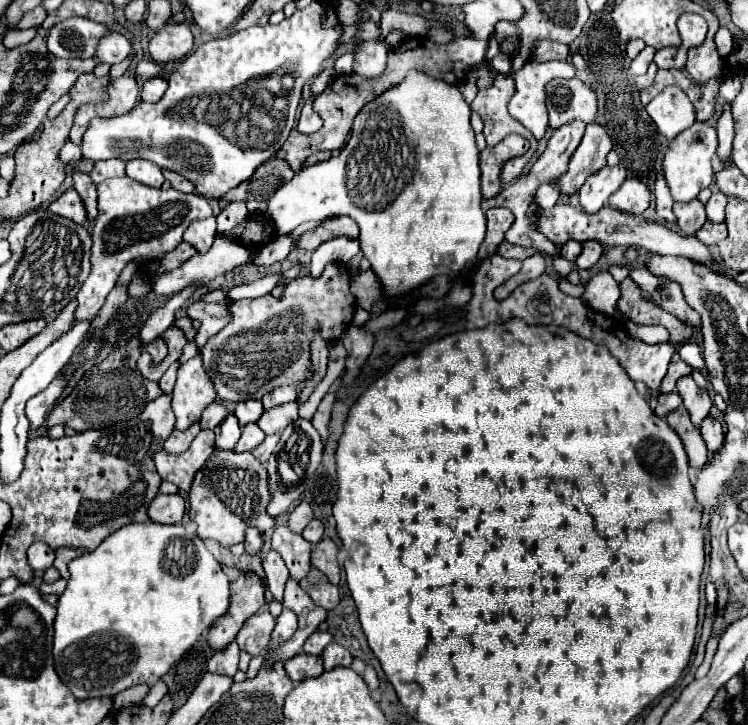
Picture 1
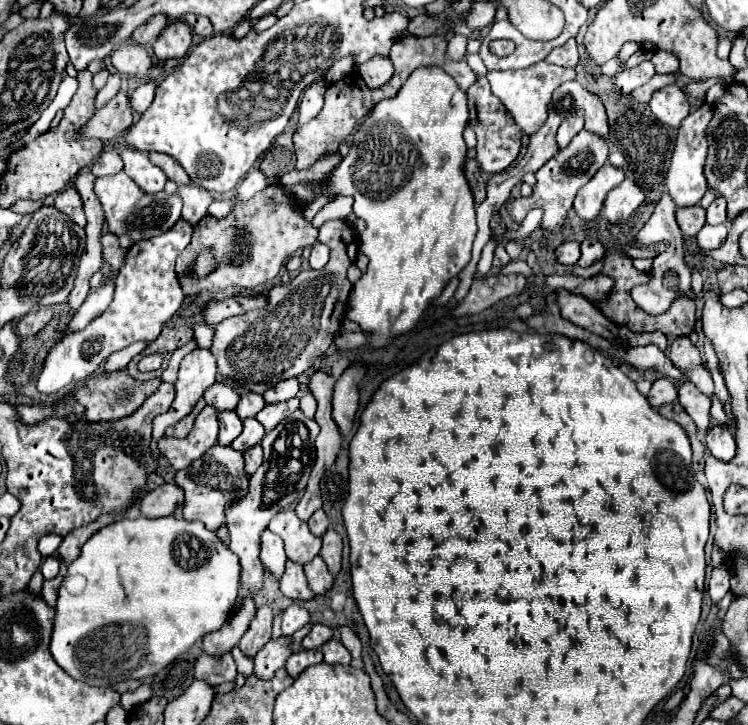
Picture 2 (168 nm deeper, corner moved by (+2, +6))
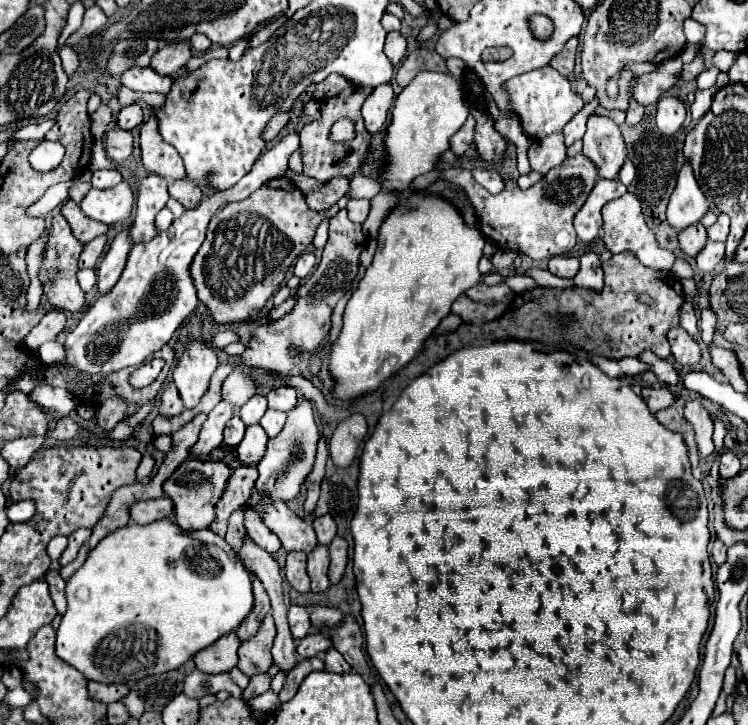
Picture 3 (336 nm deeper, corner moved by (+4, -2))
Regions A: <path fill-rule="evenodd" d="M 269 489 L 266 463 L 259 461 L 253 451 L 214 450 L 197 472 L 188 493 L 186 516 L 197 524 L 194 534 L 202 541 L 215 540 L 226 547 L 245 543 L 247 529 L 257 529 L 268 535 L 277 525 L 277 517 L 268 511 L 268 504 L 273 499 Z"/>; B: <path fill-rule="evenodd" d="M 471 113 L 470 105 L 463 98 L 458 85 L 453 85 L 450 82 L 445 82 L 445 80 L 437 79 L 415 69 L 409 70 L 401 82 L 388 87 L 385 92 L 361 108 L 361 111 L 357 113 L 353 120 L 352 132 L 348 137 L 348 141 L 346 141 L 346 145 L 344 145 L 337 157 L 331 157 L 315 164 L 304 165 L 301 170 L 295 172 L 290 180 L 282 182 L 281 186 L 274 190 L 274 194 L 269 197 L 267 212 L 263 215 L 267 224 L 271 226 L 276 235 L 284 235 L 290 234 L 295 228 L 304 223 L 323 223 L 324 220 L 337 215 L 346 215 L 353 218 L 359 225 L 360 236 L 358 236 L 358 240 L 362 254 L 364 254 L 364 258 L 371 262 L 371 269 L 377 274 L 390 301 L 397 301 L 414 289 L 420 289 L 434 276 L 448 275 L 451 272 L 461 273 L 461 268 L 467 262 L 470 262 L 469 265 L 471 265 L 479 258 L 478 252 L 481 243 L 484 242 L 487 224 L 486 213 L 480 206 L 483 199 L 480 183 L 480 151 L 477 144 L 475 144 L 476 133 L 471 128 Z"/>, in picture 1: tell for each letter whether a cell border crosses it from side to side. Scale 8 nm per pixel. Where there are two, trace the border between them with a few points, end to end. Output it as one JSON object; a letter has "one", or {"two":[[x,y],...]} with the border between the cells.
{"A":"one","B":"one"}

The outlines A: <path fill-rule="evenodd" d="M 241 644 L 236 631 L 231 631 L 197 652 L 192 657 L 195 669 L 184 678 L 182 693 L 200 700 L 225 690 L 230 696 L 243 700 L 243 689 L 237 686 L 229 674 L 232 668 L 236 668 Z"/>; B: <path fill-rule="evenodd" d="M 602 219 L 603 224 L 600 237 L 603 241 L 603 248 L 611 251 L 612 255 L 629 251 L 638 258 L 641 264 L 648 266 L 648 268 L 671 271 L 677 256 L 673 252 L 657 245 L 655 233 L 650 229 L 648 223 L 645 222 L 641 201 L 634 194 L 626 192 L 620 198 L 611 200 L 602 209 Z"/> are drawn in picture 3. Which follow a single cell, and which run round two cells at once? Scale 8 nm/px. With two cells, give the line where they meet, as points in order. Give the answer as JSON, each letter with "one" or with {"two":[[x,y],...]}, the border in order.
{"A":{"two":[[195,669],[205,673],[228,672]]},"B":"one"}

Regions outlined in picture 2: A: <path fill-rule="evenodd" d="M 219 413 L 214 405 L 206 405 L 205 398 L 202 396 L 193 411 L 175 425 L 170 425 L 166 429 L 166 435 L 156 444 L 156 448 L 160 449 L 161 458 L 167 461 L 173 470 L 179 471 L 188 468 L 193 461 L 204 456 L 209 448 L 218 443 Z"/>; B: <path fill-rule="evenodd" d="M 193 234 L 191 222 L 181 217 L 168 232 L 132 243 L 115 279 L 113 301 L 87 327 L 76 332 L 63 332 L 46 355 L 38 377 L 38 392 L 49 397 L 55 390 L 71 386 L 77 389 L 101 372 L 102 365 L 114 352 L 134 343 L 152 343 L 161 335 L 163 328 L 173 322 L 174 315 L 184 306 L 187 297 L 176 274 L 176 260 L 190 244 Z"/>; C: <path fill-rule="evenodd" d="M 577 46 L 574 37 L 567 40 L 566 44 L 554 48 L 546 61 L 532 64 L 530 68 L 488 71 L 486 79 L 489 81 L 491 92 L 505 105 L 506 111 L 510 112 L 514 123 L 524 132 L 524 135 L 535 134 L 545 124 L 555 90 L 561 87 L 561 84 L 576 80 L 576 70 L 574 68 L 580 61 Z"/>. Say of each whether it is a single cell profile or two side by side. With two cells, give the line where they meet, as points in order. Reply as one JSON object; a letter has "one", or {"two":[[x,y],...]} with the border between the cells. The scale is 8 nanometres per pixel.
{"A":{"two":[[206,405],[197,414],[192,423],[192,428],[185,435],[181,438],[166,436]]},"B":"one","C":{"two":[[546,61],[560,65],[573,69]]}}

